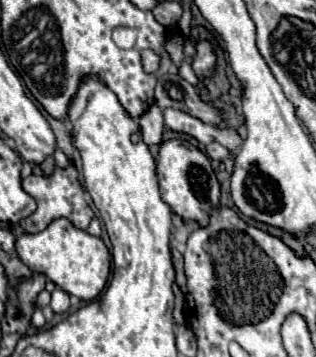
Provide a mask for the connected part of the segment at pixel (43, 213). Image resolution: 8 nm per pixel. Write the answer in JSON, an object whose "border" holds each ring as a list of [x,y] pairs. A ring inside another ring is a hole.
{"border":[[[74,164],[68,168],[56,168],[52,176],[28,176],[22,180],[22,188],[36,200],[38,210],[26,218],[26,232],[40,232],[56,218],[68,218],[76,228],[86,230],[92,220],[92,208],[86,202],[86,194],[78,182],[78,170]]]}

